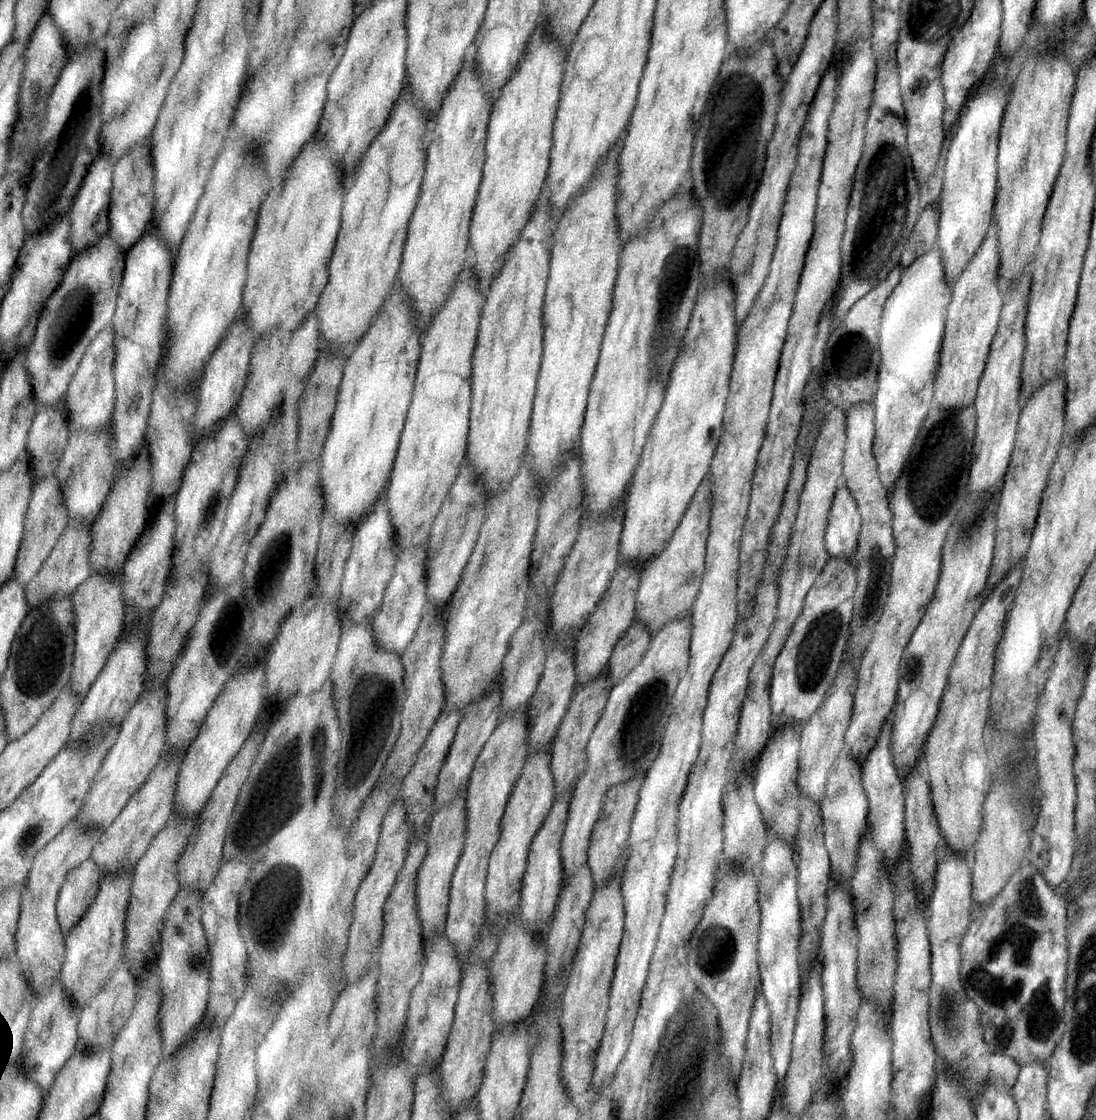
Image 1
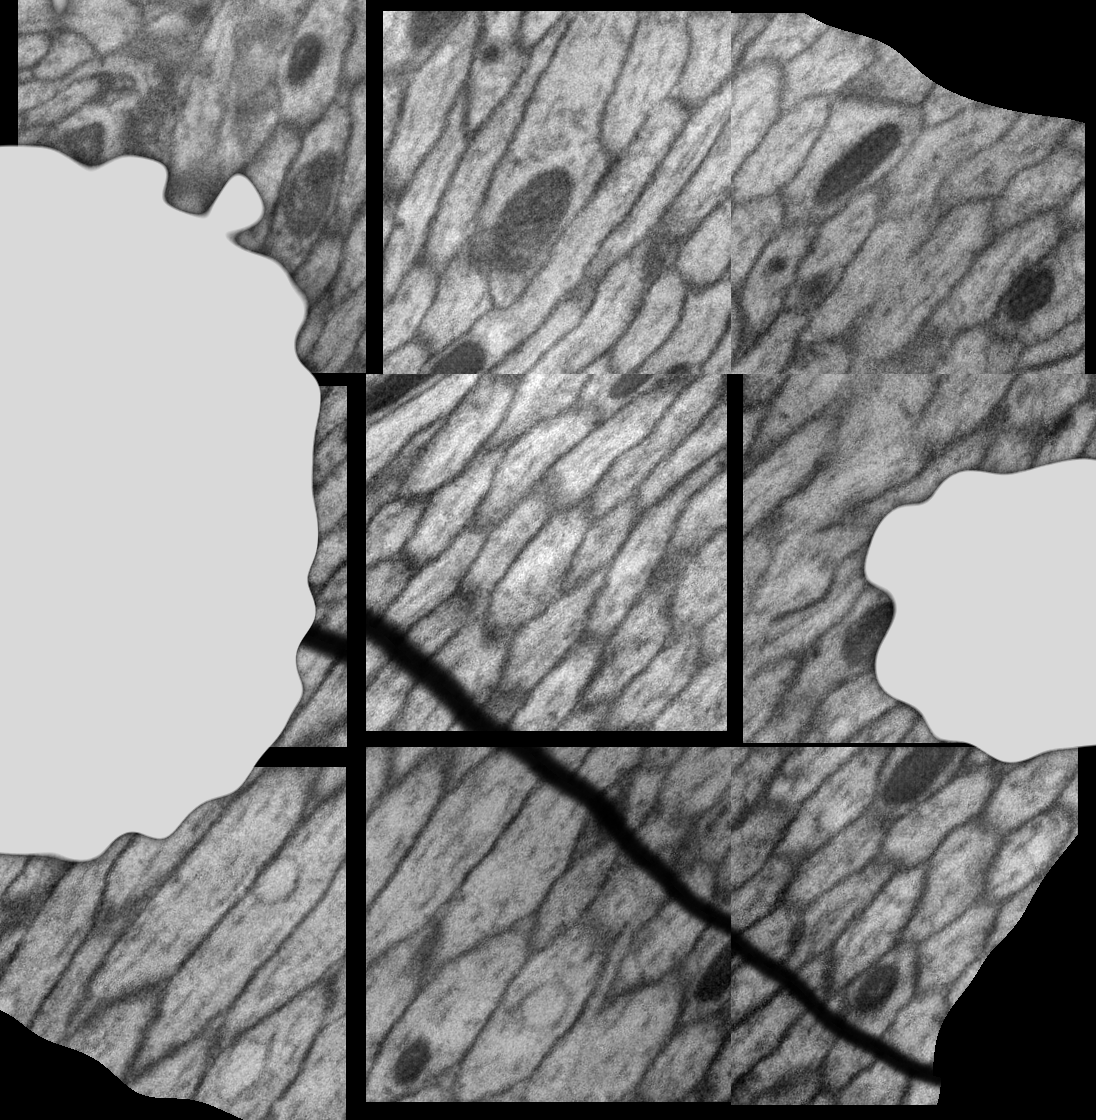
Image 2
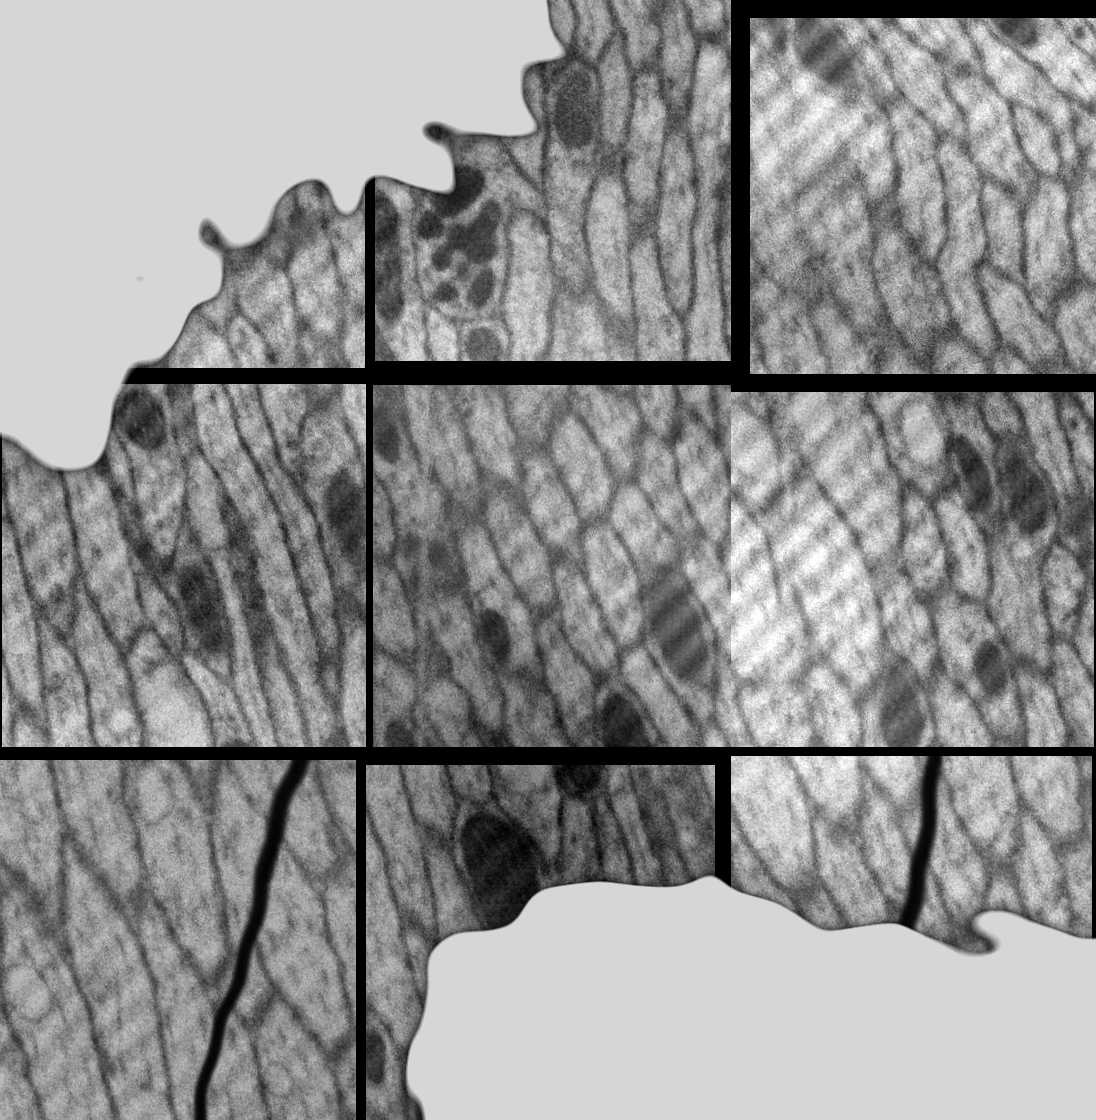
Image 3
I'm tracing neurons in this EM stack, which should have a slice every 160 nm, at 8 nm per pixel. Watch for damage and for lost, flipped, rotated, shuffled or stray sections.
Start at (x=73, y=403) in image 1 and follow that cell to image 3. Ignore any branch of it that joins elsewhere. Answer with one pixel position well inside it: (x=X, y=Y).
(x=961, y=733)

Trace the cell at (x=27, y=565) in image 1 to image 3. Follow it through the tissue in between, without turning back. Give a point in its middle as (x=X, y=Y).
(x=656, y=475)

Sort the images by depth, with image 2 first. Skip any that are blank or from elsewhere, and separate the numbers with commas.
2, 3, 1

